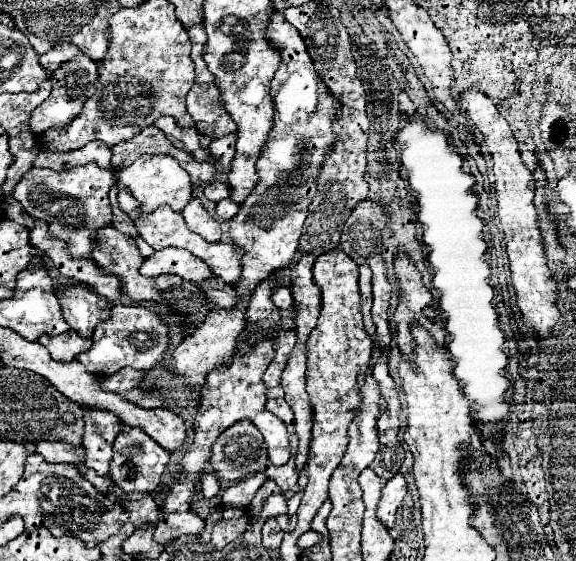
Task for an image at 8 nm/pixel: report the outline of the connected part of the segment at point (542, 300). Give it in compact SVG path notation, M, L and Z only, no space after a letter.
M468 89L460 93L460 103L474 121L476 129L484 135L486 151L494 161L494 185L496 185L496 199L500 205L500 223L506 235L506 249L510 257L512 269L512 285L518 295L518 307L526 319L526 327L534 329L540 339L550 339L550 327L560 321L560 311L556 307L556 283L550 279L550 269L546 265L546 255L542 253L542 237L538 229L538 215L532 203L534 199L534 179L532 173L524 167L516 139L506 123L506 119L498 113L494 101L480 91Z

